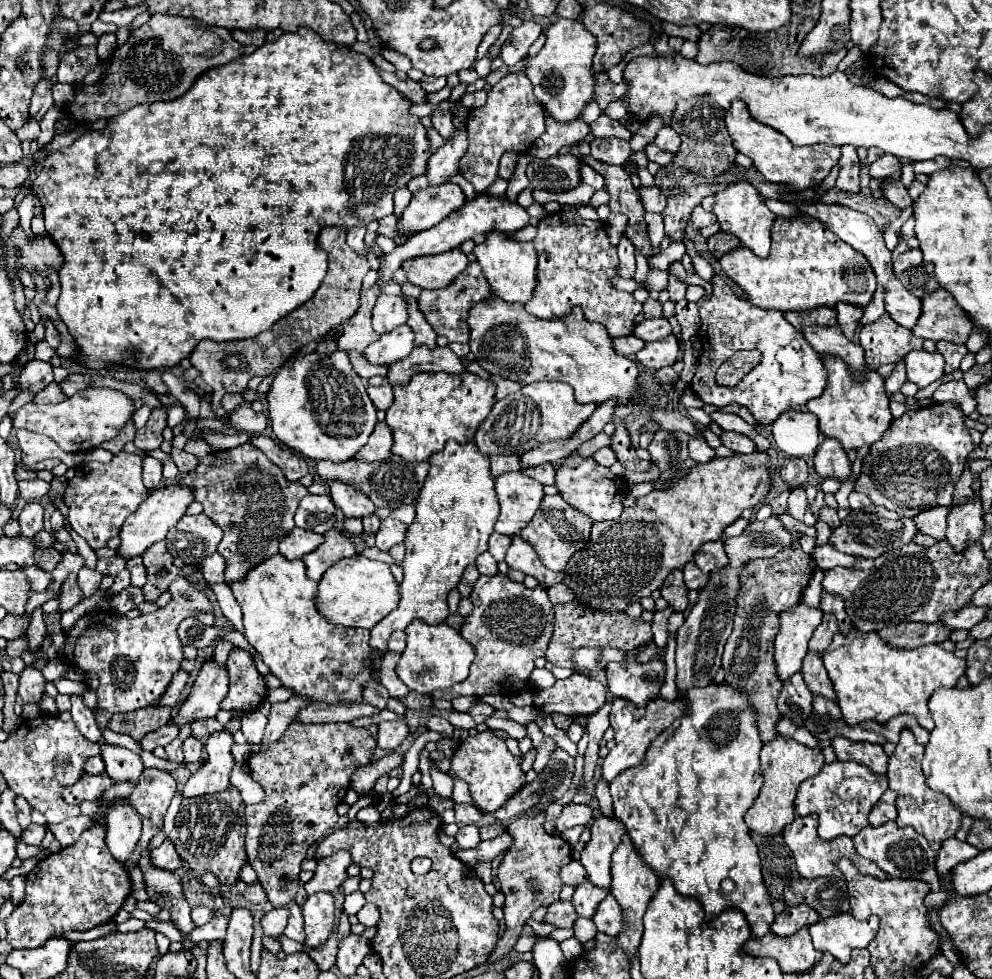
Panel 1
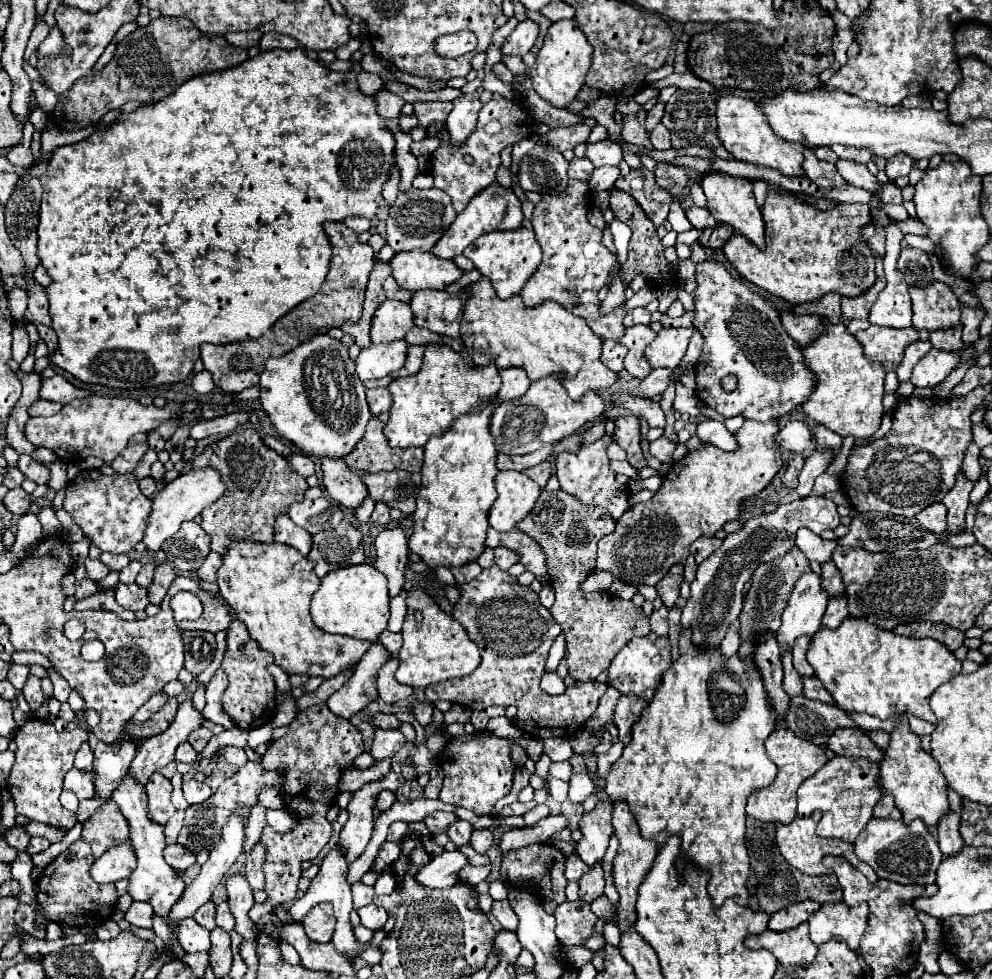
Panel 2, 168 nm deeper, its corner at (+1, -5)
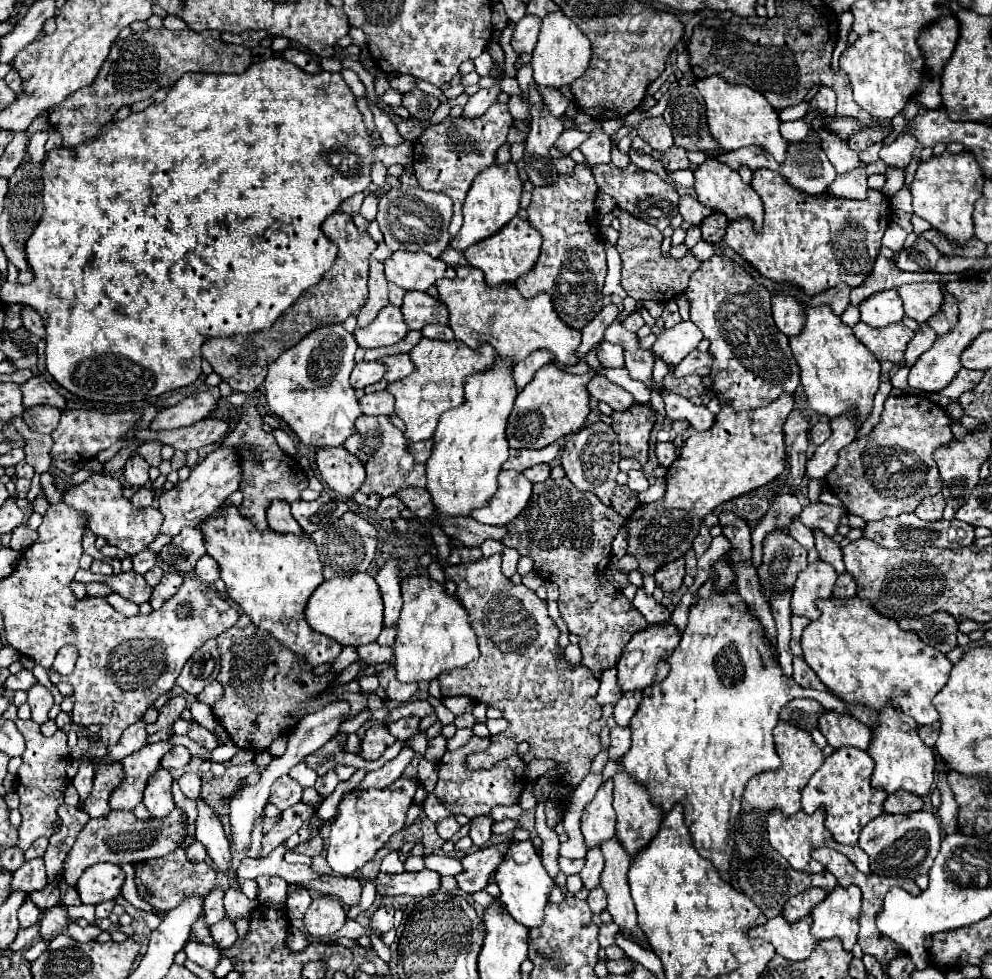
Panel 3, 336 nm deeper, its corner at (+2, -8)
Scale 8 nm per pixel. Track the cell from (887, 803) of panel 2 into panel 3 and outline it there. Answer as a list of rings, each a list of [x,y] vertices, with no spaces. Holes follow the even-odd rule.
[[[892,793],[884,801],[884,811],[886,813],[914,813],[922,809],[922,799],[920,797],[910,797],[910,793]]]

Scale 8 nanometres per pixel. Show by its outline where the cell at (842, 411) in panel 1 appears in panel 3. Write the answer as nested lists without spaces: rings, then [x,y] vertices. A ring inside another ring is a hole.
[[[808,307],[804,313],[806,325],[800,335],[790,337],[790,345],[800,367],[800,383],[804,387],[810,409],[830,419],[842,417],[850,409],[856,409],[854,421],[862,425],[872,413],[874,395],[880,387],[880,363],[854,337],[852,329],[844,325],[840,317],[834,317],[830,307]]]

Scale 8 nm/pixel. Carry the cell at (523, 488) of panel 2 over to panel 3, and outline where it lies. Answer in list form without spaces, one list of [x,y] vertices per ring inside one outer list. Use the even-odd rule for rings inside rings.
[[[500,471],[498,475],[498,491],[492,497],[490,505],[484,509],[476,509],[472,517],[478,523],[486,525],[508,525],[516,519],[526,503],[532,497],[532,483],[522,477],[518,471]]]

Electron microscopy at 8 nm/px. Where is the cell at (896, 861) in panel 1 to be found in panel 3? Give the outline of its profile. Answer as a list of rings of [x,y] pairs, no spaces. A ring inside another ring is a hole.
[[[916,811],[908,815],[888,815],[872,819],[860,833],[858,847],[868,853],[870,869],[880,877],[902,877],[916,879],[918,875],[928,875],[934,857],[940,849],[942,831],[936,815],[928,811]]]

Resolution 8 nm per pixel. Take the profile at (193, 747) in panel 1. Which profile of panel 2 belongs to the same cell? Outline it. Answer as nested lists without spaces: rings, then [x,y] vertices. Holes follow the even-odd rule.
[[[183,742],[183,744],[177,748],[177,752],[175,752],[175,760],[177,760],[177,762],[195,762],[197,756],[199,756],[199,754],[193,750],[193,746],[191,746],[189,742]]]

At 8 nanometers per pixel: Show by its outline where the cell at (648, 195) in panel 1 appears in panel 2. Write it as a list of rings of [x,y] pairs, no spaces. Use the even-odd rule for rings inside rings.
[[[643,166],[631,168],[627,176],[617,178],[613,188],[625,190],[625,192],[629,188],[629,194],[637,200],[637,204],[643,208],[643,212],[649,216],[649,220],[655,226],[661,226],[667,220],[669,206],[671,206],[671,194],[667,194],[667,190],[663,190],[655,182],[655,174],[649,172],[647,168]]]

